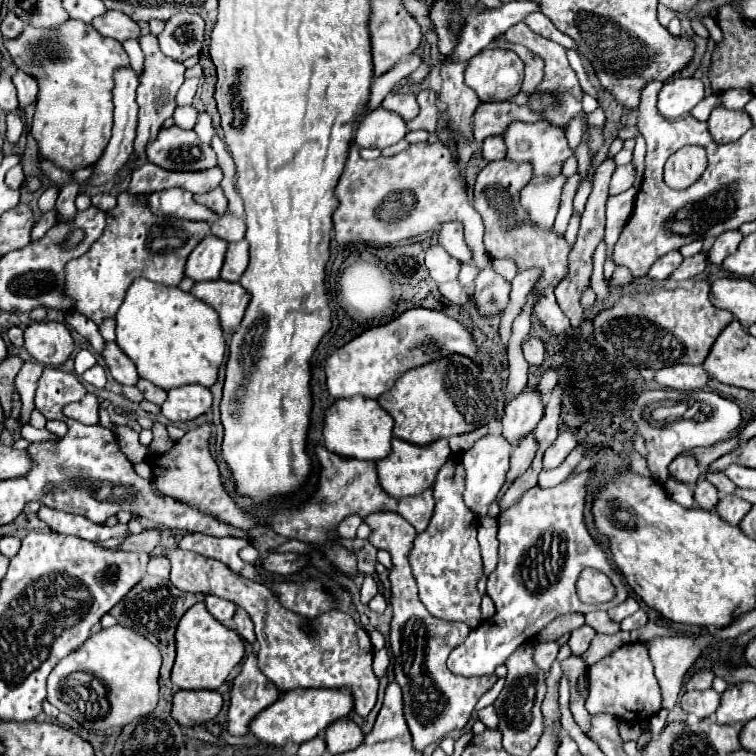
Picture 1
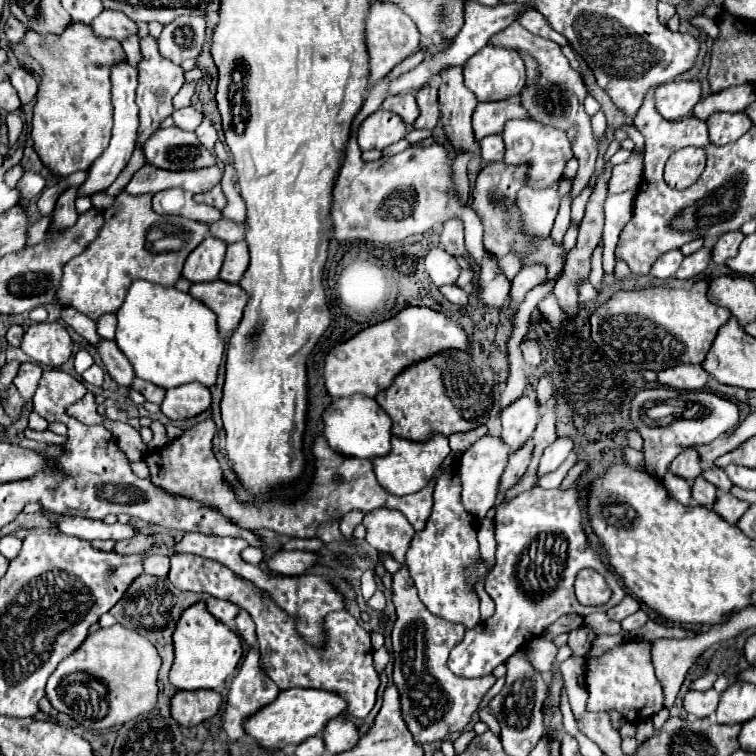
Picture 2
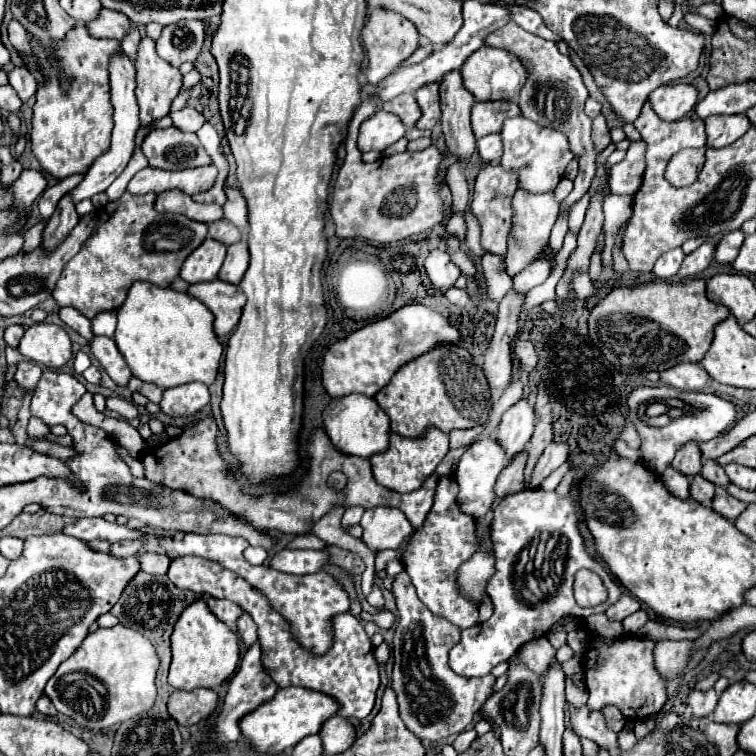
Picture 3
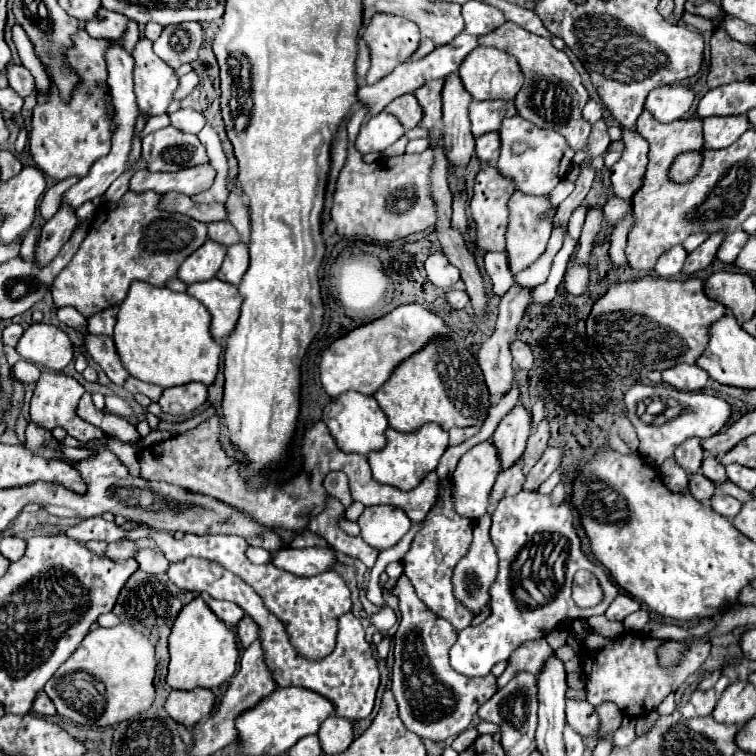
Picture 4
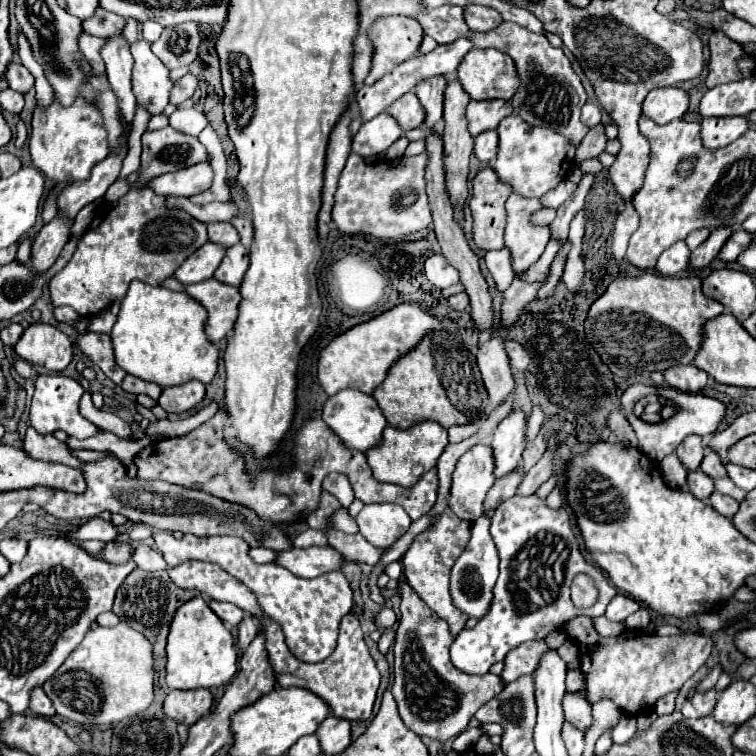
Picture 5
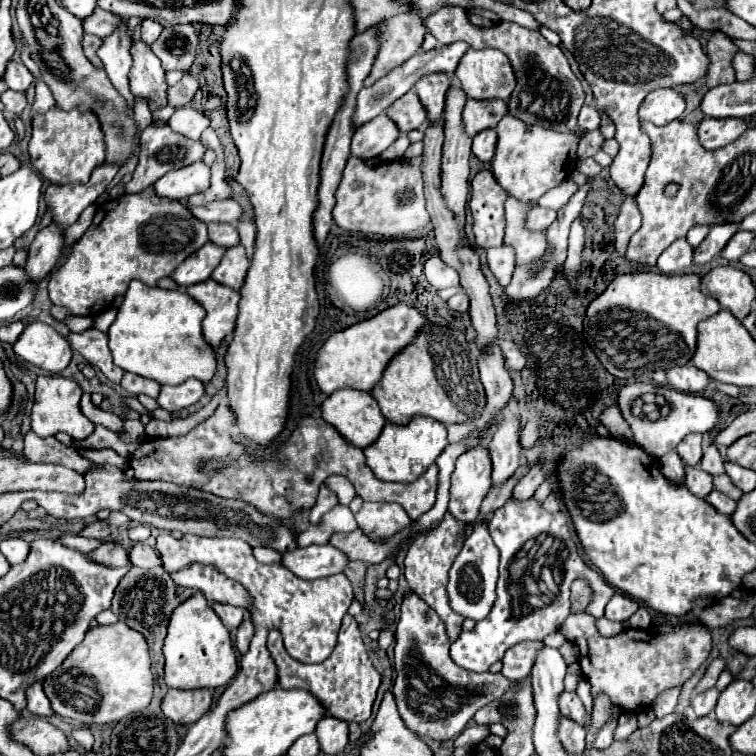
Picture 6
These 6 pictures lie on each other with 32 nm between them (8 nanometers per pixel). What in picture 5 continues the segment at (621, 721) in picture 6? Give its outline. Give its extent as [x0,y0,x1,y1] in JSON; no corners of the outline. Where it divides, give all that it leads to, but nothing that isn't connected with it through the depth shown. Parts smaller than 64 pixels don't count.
[612,714,636,744]

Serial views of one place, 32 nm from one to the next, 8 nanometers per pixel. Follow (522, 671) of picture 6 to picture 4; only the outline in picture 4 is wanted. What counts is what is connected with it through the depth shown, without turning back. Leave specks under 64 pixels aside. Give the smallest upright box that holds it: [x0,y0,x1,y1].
[498,638,554,688]

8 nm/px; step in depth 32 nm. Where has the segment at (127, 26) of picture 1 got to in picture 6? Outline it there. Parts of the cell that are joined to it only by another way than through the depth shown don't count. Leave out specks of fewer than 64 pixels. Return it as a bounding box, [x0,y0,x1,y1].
[84,8,120,38]

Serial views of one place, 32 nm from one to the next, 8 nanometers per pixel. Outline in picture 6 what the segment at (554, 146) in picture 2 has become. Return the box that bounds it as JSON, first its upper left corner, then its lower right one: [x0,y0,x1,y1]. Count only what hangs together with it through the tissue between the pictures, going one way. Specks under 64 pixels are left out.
[490,116,578,202]

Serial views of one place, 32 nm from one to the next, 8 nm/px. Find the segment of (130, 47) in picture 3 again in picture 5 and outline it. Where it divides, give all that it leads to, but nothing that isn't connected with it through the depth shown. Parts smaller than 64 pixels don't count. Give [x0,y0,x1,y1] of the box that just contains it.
[123,18,138,46]

